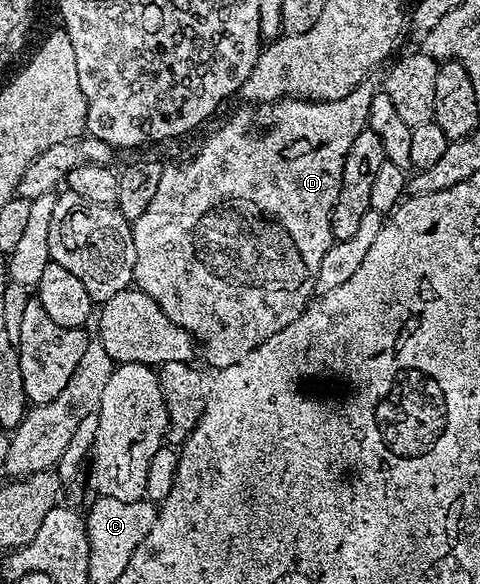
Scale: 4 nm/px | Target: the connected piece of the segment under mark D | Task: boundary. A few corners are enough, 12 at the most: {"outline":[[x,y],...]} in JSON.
{"outline":[[374,85],[165,164],[136,287],[239,362],[314,299]]}

